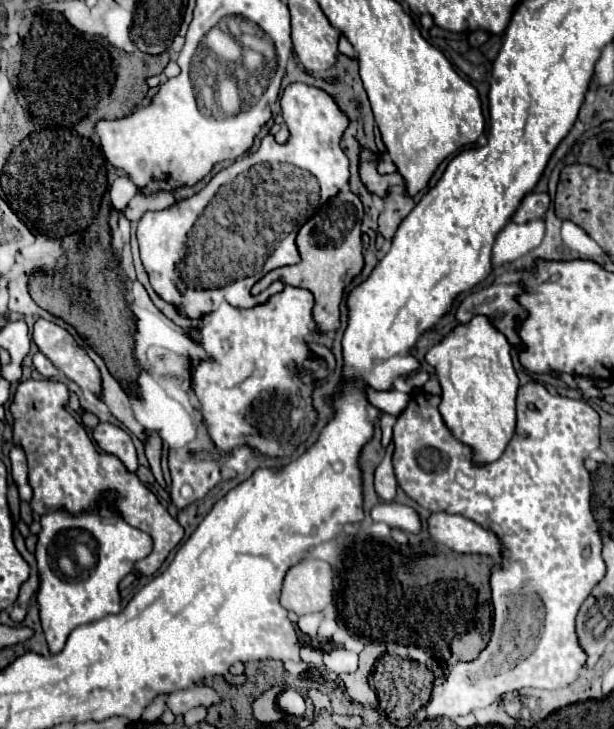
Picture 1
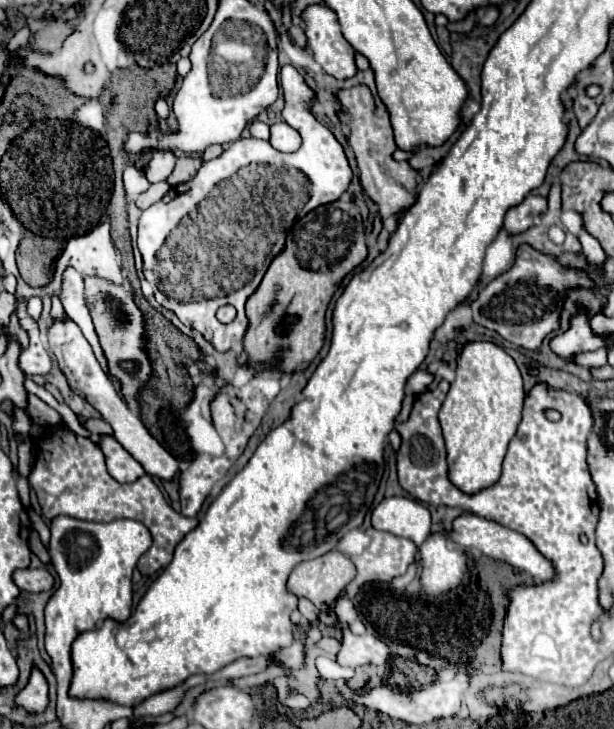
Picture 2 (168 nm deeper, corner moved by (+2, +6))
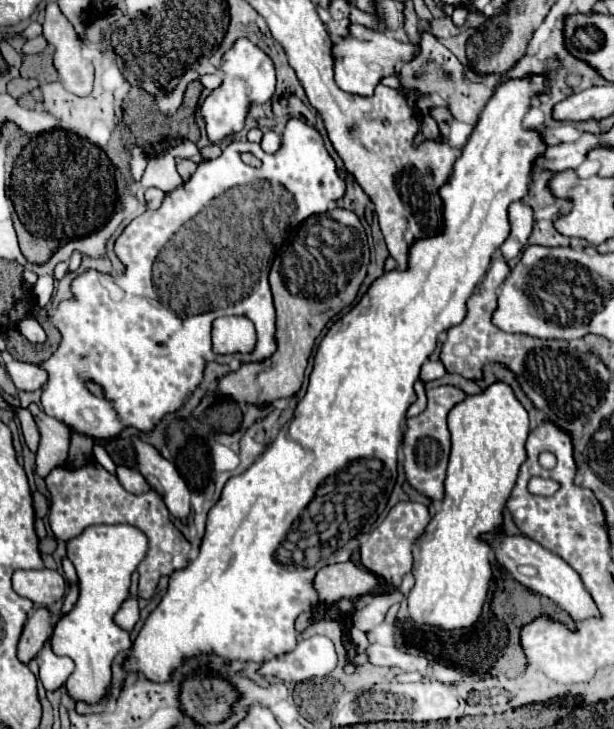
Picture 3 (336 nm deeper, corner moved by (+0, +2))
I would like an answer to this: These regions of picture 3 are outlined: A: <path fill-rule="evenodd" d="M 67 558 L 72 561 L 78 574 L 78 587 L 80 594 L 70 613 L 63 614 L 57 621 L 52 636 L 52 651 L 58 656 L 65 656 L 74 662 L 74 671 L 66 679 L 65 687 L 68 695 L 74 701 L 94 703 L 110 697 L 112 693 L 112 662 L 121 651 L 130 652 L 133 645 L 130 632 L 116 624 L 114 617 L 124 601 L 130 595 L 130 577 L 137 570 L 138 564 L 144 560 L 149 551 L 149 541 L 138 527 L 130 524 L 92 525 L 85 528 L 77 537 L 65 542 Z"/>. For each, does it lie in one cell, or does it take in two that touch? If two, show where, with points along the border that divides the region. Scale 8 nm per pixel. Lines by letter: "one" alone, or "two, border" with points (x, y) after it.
A: one

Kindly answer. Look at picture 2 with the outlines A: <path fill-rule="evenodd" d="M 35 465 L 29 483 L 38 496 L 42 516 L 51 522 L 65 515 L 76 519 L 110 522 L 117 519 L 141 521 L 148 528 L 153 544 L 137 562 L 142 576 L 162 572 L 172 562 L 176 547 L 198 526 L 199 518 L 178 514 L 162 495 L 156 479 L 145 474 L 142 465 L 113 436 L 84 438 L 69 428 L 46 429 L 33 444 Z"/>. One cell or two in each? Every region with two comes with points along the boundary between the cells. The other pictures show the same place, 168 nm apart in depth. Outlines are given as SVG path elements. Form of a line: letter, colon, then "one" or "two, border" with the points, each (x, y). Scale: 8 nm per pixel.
A: two, border (96, 438), (107, 472), (115, 480), (122, 483), (132, 482), (145, 474)

